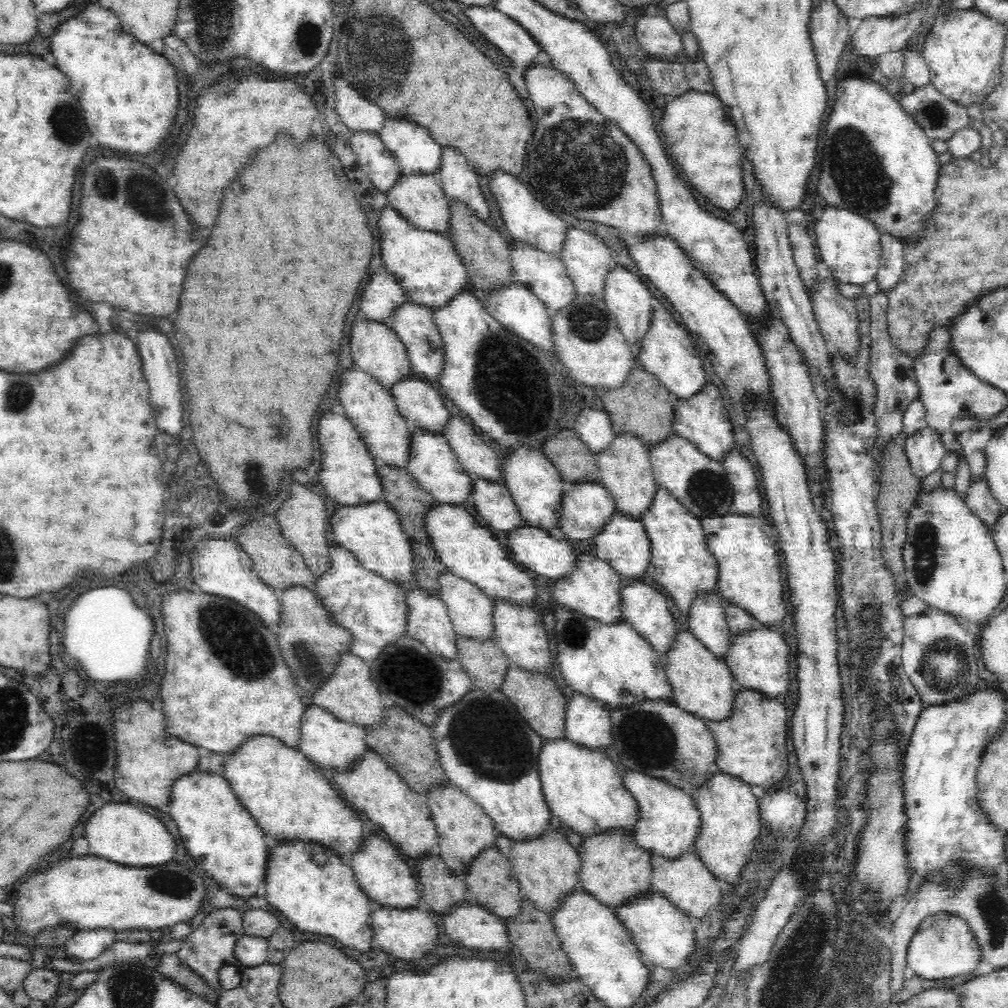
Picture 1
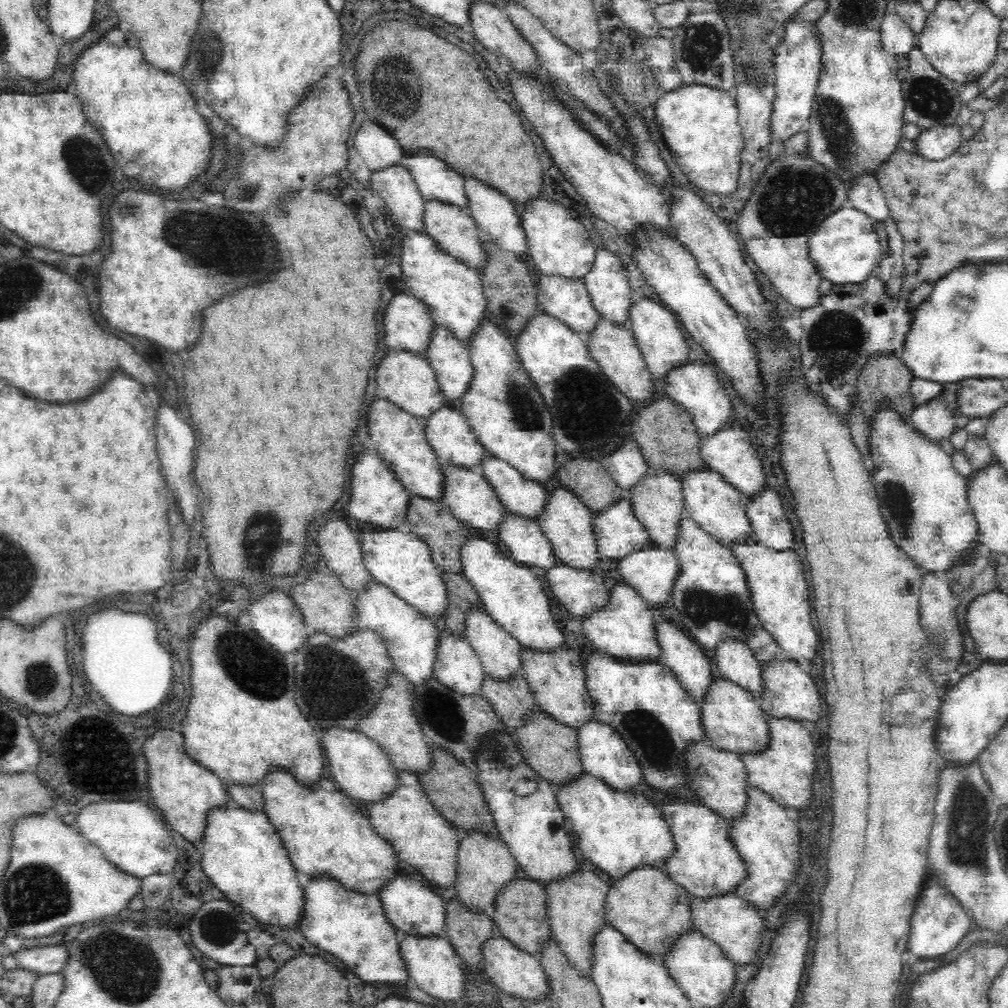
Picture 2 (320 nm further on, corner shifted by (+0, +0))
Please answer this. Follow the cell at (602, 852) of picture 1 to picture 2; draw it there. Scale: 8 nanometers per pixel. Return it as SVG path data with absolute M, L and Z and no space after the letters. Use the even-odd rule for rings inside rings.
M643 864L611 881L606 891L604 915L606 922L631 944L646 954L661 957L680 934L694 930L689 898L688 891L676 884L663 867Z

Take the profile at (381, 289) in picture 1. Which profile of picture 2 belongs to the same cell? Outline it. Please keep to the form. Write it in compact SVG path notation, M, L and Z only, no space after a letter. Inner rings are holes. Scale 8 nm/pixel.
M408 291L394 293L382 312L384 344L397 351L424 355L434 326L428 307Z

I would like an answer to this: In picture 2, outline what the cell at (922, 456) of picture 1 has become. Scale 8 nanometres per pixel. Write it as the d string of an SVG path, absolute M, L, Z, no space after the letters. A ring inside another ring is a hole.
M941 394L915 408L910 415L909 423L914 433L936 445L942 440L948 440L955 427L954 414L946 408Z

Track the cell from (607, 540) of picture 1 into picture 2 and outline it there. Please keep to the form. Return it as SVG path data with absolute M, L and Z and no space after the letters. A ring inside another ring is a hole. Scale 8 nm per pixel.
M648 540L634 552L618 559L618 571L624 582L638 592L650 607L662 608L670 598L671 586L678 576L678 565L672 550L660 548Z

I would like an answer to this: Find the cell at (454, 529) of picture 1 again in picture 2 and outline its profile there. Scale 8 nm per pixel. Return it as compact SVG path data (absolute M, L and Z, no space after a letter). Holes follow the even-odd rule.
M471 531L459 548L461 574L469 580L483 603L486 612L506 632L518 639L521 646L549 651L565 642L562 631L554 622L546 590L532 570L511 558L502 556L492 540L474 536Z

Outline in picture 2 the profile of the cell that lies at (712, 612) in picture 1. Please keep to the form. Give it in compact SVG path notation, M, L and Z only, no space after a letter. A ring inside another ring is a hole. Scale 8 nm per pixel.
M723 637L714 649L716 673L750 691L754 696L761 691L759 660L747 644L734 637Z

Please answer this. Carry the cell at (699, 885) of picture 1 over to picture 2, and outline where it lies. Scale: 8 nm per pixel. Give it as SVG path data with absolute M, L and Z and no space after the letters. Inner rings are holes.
M728 891L705 897L690 896L689 906L694 929L718 944L726 959L734 961L734 964L748 964L759 953L760 932L764 923L758 910L747 900Z

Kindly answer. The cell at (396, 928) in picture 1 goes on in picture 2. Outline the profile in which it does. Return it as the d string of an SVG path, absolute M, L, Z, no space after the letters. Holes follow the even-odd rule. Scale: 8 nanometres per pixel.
M444 935L399 937L398 953L406 965L408 978L414 986L426 992L433 1000L450 1003L457 1002L467 991L466 971L463 961L456 955Z

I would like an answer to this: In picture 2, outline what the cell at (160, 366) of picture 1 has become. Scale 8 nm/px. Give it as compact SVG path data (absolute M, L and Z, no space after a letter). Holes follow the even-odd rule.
M160 400L160 406L156 414L156 448L158 448L158 458L162 464L162 472L166 476L168 488L172 494L178 498L178 505L182 508L184 521L191 526L194 514L196 514L196 496L194 496L193 466L194 460L194 432L192 428L178 418L176 408L172 408L168 402Z

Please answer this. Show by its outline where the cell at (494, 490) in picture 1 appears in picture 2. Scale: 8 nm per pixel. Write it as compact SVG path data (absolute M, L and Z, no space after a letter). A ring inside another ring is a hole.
M506 513L494 533L510 550L513 561L544 570L556 565L551 544L534 518Z

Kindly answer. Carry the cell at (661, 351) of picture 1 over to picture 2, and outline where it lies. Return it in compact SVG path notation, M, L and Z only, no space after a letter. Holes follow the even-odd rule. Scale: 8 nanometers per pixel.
M686 359L679 365L675 365L666 374L666 396L674 399L681 404L689 413L696 426L696 433L702 437L712 436L714 432L718 432L721 424L726 421L733 420L733 407L726 391L716 377L716 372L710 364L703 364L698 360Z

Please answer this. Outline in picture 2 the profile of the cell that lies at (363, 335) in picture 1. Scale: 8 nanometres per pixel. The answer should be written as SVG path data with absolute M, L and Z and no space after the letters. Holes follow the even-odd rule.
M391 349L386 356L382 356L382 360L376 366L376 386L386 399L407 413L417 416L421 421L448 403L436 382L432 367L424 355L418 353Z

